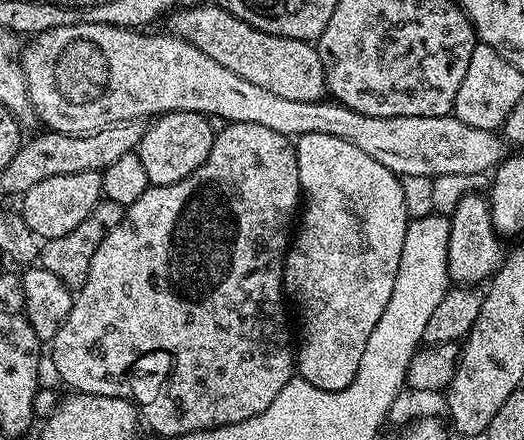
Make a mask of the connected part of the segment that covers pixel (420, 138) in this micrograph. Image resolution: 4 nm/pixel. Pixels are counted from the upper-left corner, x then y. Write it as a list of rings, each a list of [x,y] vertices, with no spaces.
[[[72,23],[71,25],[59,25],[46,31],[36,32],[30,38],[33,40],[24,44],[20,58],[21,68],[25,74],[25,91],[29,94],[29,103],[33,107],[36,118],[40,122],[42,119],[46,123],[44,126],[50,131],[55,131],[59,134],[87,135],[94,134],[97,130],[103,130],[104,127],[115,126],[117,123],[131,122],[133,120],[145,121],[150,117],[165,115],[169,111],[194,111],[200,115],[212,117],[214,120],[225,119],[221,121],[226,124],[258,123],[259,125],[264,125],[266,129],[275,129],[275,133],[283,133],[290,137],[300,137],[307,133],[327,133],[327,137],[339,137],[339,141],[351,141],[351,145],[355,145],[355,149],[363,149],[363,153],[367,153],[367,157],[375,157],[375,161],[379,161],[379,165],[383,165],[398,177],[410,175],[411,177],[427,177],[432,180],[443,177],[444,174],[463,176],[486,174],[496,168],[497,164],[502,163],[507,157],[507,150],[505,151],[505,147],[507,148],[506,142],[496,132],[475,129],[474,126],[469,126],[465,122],[459,121],[457,116],[452,113],[440,115],[439,117],[367,117],[363,113],[355,113],[355,109],[351,109],[347,105],[336,101],[328,101],[326,98],[319,101],[291,101],[288,97],[278,97],[277,94],[271,93],[271,89],[251,85],[251,81],[231,73],[231,69],[223,69],[223,65],[219,65],[219,61],[207,57],[207,53],[203,53],[203,49],[191,45],[186,39],[178,39],[172,33],[144,35],[145,33],[141,29],[113,27],[110,23]]]

